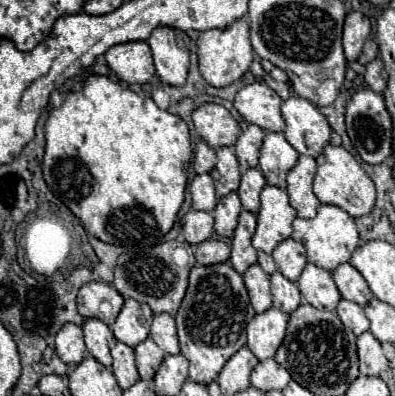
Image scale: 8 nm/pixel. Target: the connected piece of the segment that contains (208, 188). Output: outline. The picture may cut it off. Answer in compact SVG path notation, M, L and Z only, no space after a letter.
M197 175L191 183L191 199L193 209L197 211L213 211L217 205L215 197L215 185L211 175Z

